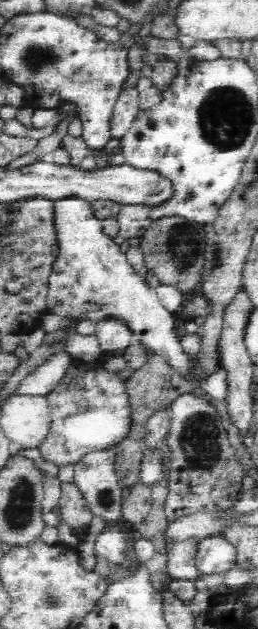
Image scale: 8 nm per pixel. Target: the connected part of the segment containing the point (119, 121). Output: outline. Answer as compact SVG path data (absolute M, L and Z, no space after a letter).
M136 87L128 88L119 93L109 124L111 138L120 139L129 130L135 115L139 112L138 94L139 91Z

